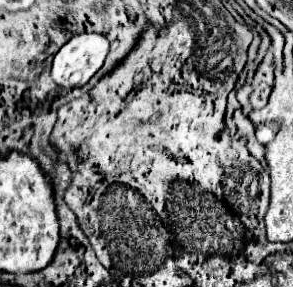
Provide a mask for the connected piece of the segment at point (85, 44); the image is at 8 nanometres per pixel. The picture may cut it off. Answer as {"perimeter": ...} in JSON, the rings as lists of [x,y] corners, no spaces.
{"perimeter":[[[76,34],[54,54],[50,76],[64,88],[82,86],[98,72],[106,52],[108,40],[102,34]]]}

